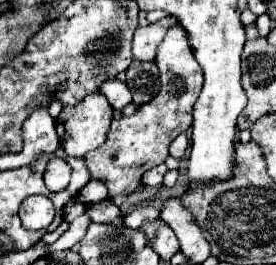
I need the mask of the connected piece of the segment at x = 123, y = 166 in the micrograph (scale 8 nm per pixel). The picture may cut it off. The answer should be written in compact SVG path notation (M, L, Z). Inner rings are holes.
M175 24L167 30L167 36L159 44L155 64L159 68L161 80L159 94L151 102L139 106L133 116L115 118L103 146L85 154L85 164L89 166L91 178L105 182L109 198L117 206L121 206L125 198L139 186L143 174L149 168L165 162L169 144L191 126L191 110L203 86L203 70L193 56L189 36L185 36L181 24Z

